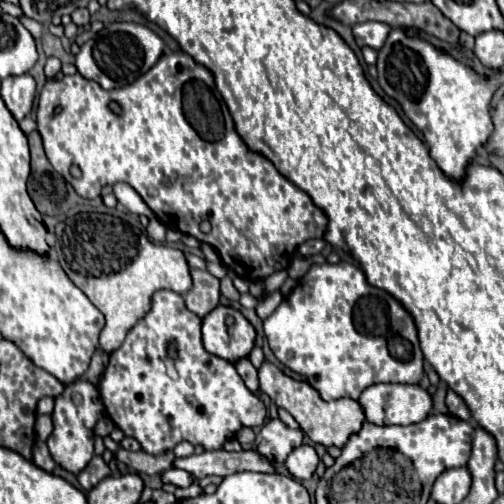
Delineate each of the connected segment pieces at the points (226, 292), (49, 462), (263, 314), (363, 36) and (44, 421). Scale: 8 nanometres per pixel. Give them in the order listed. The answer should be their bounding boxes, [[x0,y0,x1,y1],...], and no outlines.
[[220,274,240,302],[32,442,56,472],[256,292,282,318],[352,22,390,48],[36,416,52,440]]

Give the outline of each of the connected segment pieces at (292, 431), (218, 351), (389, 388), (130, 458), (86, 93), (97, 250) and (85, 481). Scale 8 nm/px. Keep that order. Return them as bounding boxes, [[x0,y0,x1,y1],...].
[[254,418,304,464],[202,306,256,364],[358,384,434,426],[116,450,174,476],[36,50,328,282],[54,212,192,352],[78,456,110,490]]

